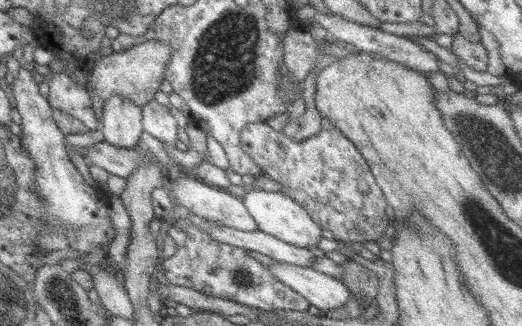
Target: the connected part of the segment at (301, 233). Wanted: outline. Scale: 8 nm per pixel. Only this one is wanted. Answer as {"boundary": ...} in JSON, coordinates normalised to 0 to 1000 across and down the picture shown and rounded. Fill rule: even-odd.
{"boundary":[[[481,574],[479,586],[473,592],[469,586],[469,598],[460,613],[487,678],[490,702],[529,727],[534,739],[592,764],[603,755],[615,727],[615,699],[592,666],[592,656],[569,620],[544,604],[536,589],[521,592]]]}

